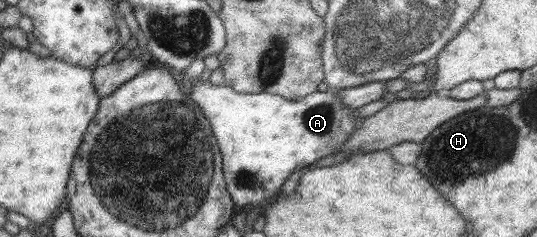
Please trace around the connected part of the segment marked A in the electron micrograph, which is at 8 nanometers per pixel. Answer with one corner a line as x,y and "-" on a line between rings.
193,80
187,93
188,98
197,104
207,118
211,132
215,137
222,156
222,174
234,205
259,204
267,206
279,194
281,184
288,175
301,167
323,157
339,152
339,147
347,141
355,124
362,122
363,117
356,117
350,107
345,107
336,97
335,90
326,92
315,90
298,100
288,100
280,95
260,93
243,95
223,84
212,85
208,80

